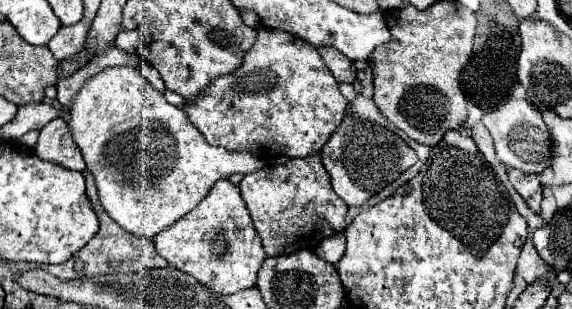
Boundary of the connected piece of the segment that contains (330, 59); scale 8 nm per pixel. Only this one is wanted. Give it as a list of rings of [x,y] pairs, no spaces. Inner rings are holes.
[[[319,46],[319,54],[337,82],[355,82],[355,66],[333,46]]]

